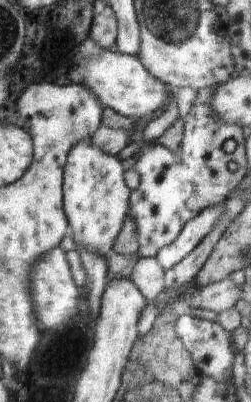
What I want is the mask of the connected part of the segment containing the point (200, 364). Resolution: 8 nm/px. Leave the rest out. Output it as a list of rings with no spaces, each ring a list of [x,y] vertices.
[[[182,315],[177,317],[175,331],[186,352],[191,356],[195,370],[201,377],[212,377],[216,382],[229,384],[233,377],[233,362],[235,349],[233,348],[232,333],[226,331],[217,322],[210,322],[194,315]]]

